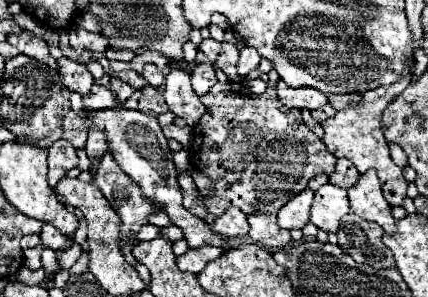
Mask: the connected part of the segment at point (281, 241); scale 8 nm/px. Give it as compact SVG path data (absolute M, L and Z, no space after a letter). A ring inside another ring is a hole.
M249 215L249 237L257 243L261 243L263 247L269 249L277 249L277 247L285 247L287 243L291 243L291 235L287 229L281 229L277 225L277 217L275 215Z

